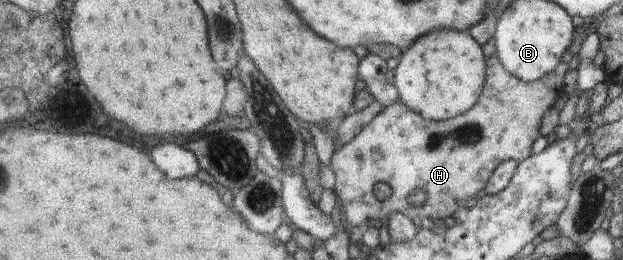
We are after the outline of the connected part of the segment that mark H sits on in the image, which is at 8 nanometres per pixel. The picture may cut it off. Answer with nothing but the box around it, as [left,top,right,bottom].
[330,55,567,229]

